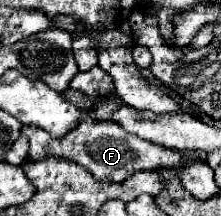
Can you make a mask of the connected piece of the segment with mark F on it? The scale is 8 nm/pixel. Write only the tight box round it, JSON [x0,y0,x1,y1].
[22,122,184,182]

